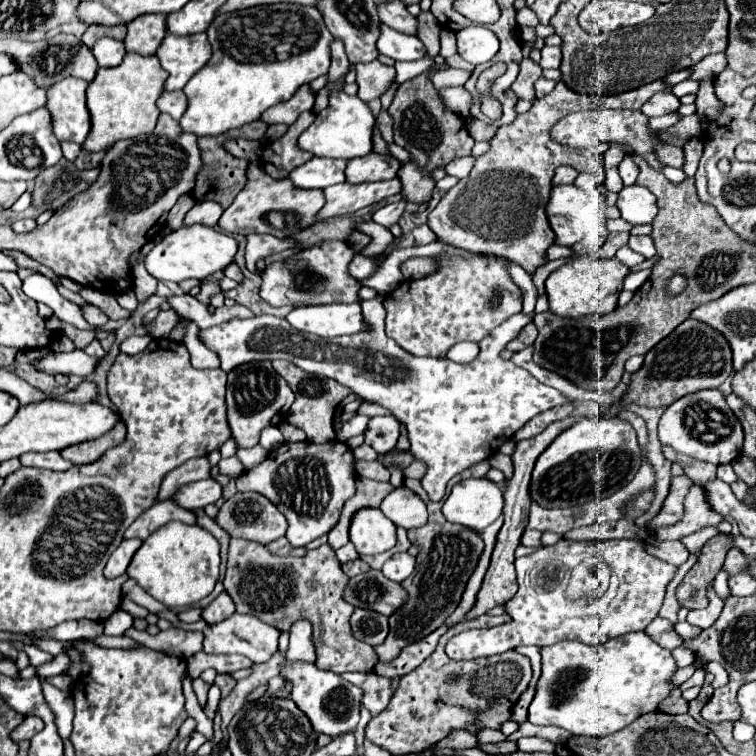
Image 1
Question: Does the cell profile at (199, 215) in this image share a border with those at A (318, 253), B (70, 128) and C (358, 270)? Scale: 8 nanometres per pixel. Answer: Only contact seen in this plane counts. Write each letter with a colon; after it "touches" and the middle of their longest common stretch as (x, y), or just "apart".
A: apart
B: apart
C: apart

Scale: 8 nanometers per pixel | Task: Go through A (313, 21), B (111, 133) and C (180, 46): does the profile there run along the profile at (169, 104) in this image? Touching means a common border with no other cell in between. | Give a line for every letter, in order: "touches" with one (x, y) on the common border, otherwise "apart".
A: touches (186, 104)
B: touches (156, 100)
C: touches (172, 90)

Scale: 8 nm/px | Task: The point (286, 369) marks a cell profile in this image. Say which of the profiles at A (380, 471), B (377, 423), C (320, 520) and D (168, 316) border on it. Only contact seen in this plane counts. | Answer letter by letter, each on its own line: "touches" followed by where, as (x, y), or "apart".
A: apart
B: apart
C: touches (320, 442)
D: apart

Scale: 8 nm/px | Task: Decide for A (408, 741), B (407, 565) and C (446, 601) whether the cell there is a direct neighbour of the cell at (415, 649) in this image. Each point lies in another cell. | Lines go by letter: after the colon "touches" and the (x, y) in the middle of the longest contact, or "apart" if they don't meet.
A: touches (429, 655)
B: apart
C: touches (412, 642)

